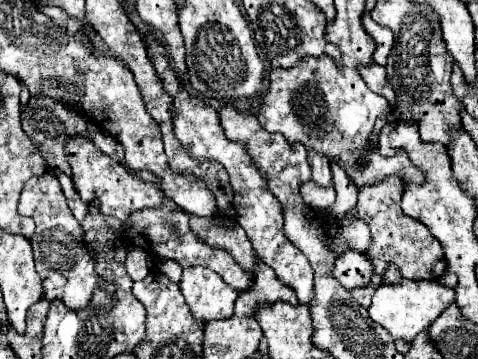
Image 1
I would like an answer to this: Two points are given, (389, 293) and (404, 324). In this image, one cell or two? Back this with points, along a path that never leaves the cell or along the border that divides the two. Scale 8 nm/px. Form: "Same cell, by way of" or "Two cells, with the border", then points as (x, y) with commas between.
Same cell, by way of (402, 309)

